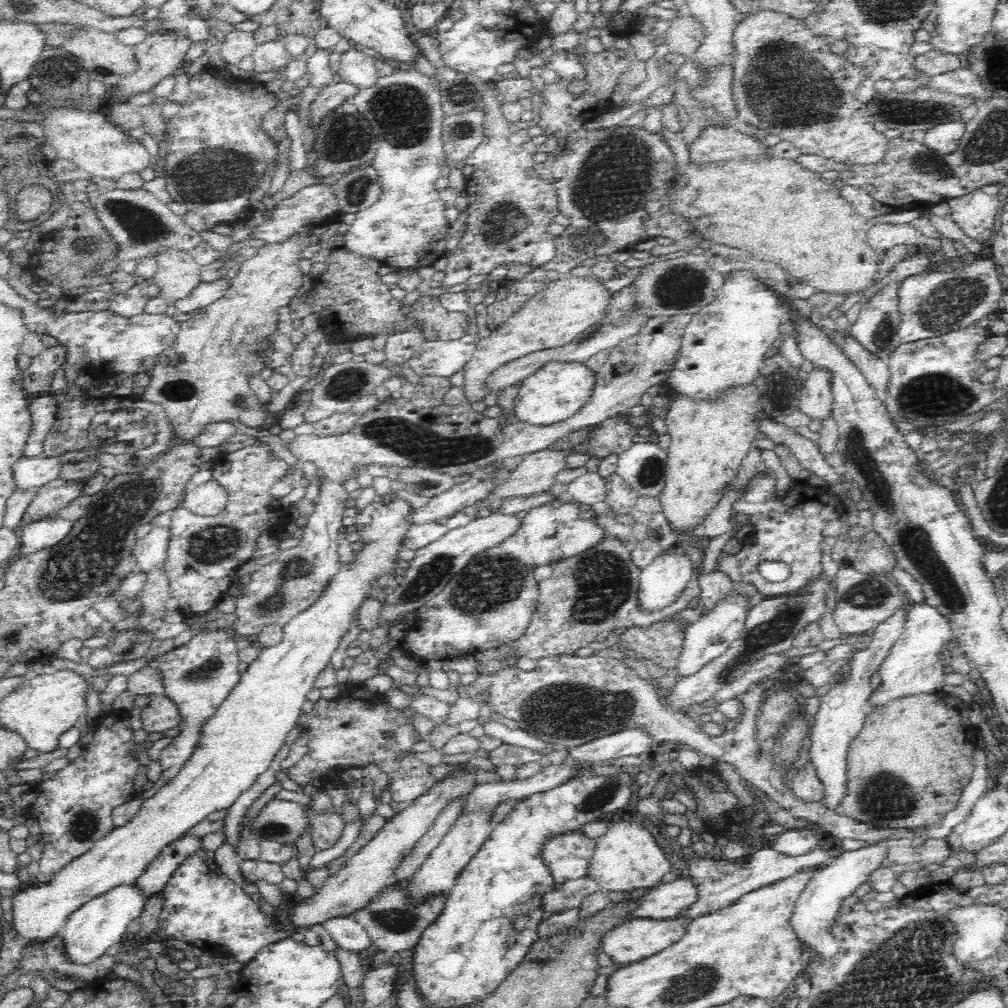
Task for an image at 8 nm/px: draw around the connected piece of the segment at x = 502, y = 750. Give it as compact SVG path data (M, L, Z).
M502 743L498 748L488 751L486 759L494 765L494 774L500 781L512 781L516 773L524 764L539 762L543 757L525 748L510 746Z

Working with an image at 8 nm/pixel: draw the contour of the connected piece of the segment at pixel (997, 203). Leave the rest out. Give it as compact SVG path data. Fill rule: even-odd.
M984 184L984 186L968 192L964 196L946 200L950 207L950 214L953 215L952 220L970 238L984 243L988 242L989 238L994 235L995 222L998 220L1003 203L1003 197L1000 196L1000 188L1000 184Z

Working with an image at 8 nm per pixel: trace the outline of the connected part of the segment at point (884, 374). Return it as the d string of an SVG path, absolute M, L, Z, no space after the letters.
M818 323L821 331L833 342L844 356L865 376L867 383L874 389L886 390L890 376L887 359L864 348L858 339L850 335L848 330L836 332L828 330Z

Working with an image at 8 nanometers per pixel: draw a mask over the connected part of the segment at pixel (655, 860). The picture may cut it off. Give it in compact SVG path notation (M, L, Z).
M618 817L618 822L607 824L608 830L596 839L597 845L587 870L588 876L600 885L600 889L632 892L639 888L651 889L662 882L662 877L672 870L672 862L664 849L656 844L654 836L636 819Z

